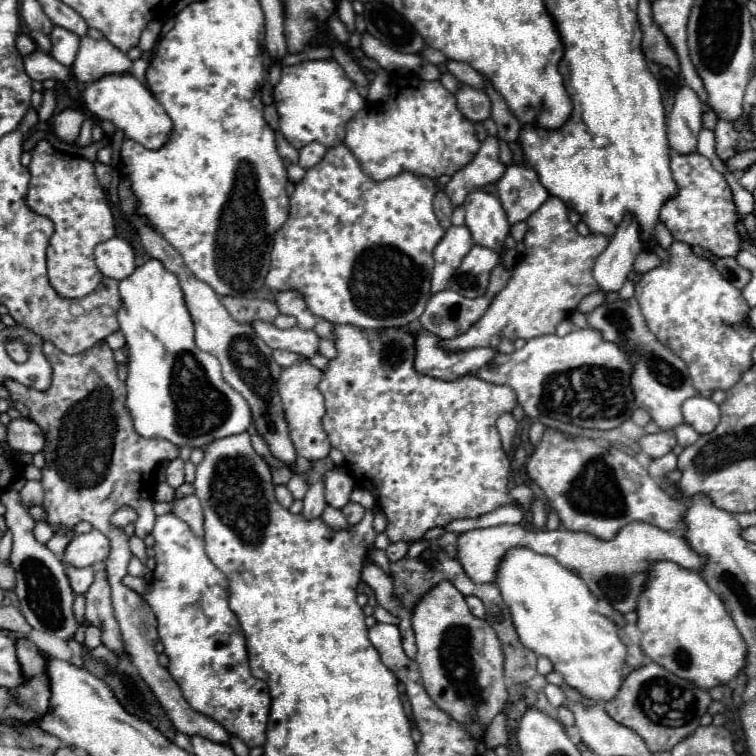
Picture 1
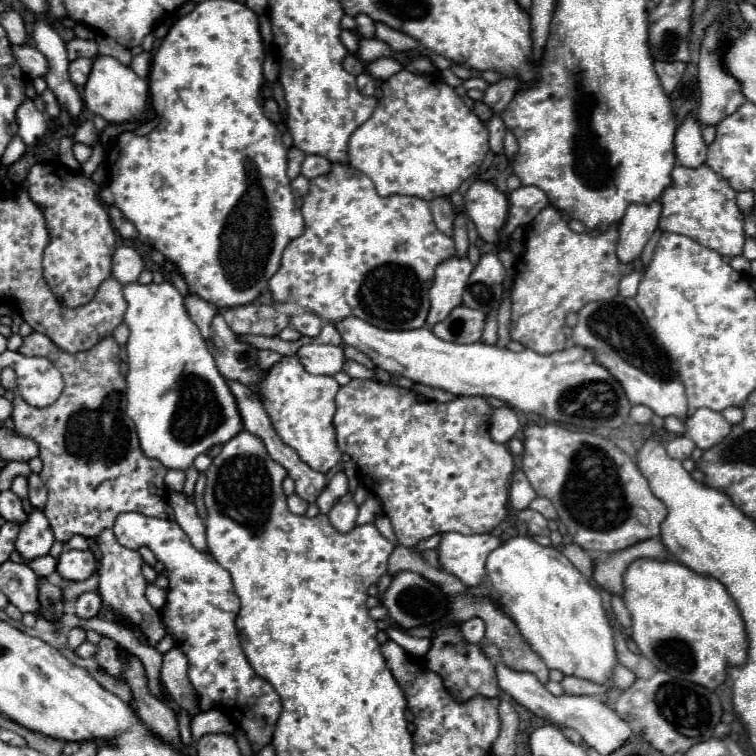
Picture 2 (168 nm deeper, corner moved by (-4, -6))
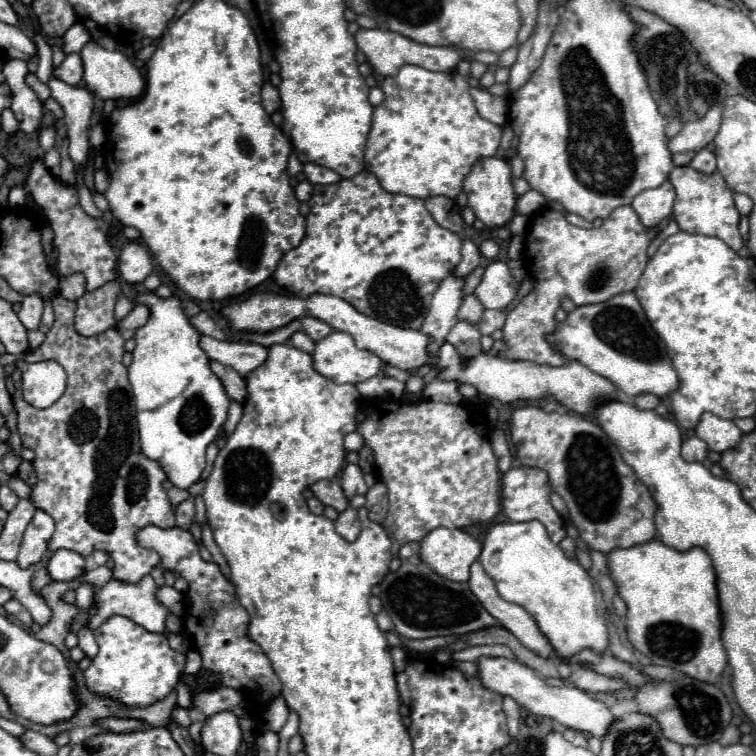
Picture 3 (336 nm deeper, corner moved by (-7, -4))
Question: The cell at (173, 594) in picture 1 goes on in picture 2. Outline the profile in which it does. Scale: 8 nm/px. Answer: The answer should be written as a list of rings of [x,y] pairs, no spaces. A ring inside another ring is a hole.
[[[121,513],[113,531],[123,547],[132,550],[149,547],[157,561],[165,565],[169,589],[161,617],[167,633],[173,635],[175,645],[189,659],[189,679],[197,691],[199,707],[201,711],[207,711],[221,703],[221,709],[237,713],[237,725],[247,733],[253,751],[257,753],[273,737],[275,723],[281,715],[281,699],[273,685],[253,671],[241,649],[235,629],[235,617],[241,605],[233,591],[231,575],[211,553],[197,551],[175,521]]]

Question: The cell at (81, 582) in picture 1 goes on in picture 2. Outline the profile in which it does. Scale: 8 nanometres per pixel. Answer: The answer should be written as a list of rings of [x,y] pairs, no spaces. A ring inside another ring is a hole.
[[[83,593],[75,601],[75,615],[79,619],[93,619],[93,617],[97,617],[99,609],[101,609],[101,597],[99,597],[99,593]]]

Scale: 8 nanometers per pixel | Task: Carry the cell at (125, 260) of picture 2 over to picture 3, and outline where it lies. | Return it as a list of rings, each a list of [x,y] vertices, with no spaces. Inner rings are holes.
[[[128,243],[118,257],[118,273],[128,283],[142,283],[152,273],[148,251],[140,243]]]

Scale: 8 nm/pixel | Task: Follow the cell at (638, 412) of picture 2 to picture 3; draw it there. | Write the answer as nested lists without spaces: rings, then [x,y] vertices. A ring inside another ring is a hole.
[[[646,393],[646,395],[638,395],[638,397],[634,397],[634,405],[638,407],[638,409],[648,409],[648,411],[652,411],[652,409],[656,409],[656,405],[660,403],[660,399],[656,397],[656,395],[650,395],[650,393]]]

